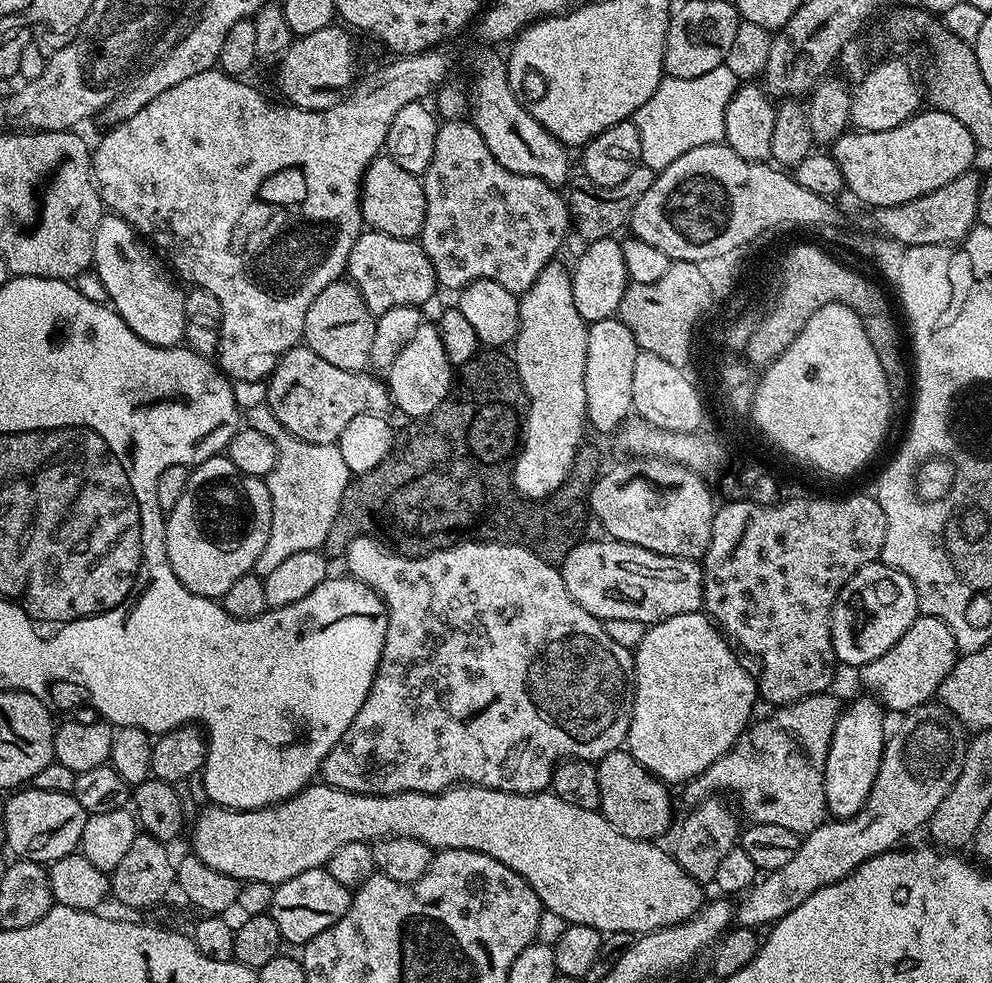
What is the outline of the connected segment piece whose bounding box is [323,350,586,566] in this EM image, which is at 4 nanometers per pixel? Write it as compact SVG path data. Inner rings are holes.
M480 350L476 355L469 358L467 362L459 365L454 376L452 391L447 400L434 409L428 416L422 416L411 421L412 424L404 433L395 437L390 454L374 466L374 470L366 470L359 473L355 478L349 479L346 490L342 494L342 502L338 514L334 518L334 526L330 526L330 534L326 538L323 551L329 557L343 557L344 549L356 536L373 536L376 541L383 544L385 548L393 551L398 556L425 556L436 552L439 548L449 548L452 544L459 544L470 540L486 540L494 544L517 544L526 550L530 550L538 558L545 560L547 564L557 566L564 563L566 554L574 545L579 544L582 539L580 531L584 528L584 512L586 516L586 500L583 495L576 496L563 504L560 498L545 498L543 500L526 500L512 484L512 466L514 457L518 451L518 441L522 436L522 405L525 403L524 388L516 376L516 365L503 351Z

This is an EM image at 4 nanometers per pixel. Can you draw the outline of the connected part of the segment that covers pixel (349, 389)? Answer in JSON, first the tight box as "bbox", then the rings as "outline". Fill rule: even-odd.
{"bbox":[266,346,393,444],"outline":[[[297,346],[285,352],[275,361],[276,369],[272,377],[266,380],[268,394],[266,403],[274,414],[274,418],[294,438],[314,442],[315,444],[336,444],[340,439],[342,430],[346,430],[348,423],[358,418],[358,414],[374,412],[387,413],[387,408],[393,407],[392,399],[388,393],[387,383],[383,379],[375,380],[371,371],[351,372],[350,370],[338,370],[338,366],[330,366],[326,358],[318,358],[314,350],[307,346]]]}

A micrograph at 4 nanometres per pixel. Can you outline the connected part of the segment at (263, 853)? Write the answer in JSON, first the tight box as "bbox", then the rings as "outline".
{"bbox":[191,782,706,934],"outline":[[[313,782],[307,788],[303,788],[298,794],[291,796],[289,800],[279,800],[277,804],[267,804],[264,808],[238,810],[237,808],[208,806],[208,809],[197,818],[196,825],[192,828],[191,851],[198,858],[202,858],[202,862],[206,862],[206,866],[214,866],[214,870],[218,870],[227,876],[232,876],[236,880],[241,882],[257,880],[258,882],[266,882],[275,886],[286,882],[290,878],[298,878],[298,874],[306,874],[306,870],[325,867],[329,858],[339,848],[346,846],[350,842],[375,842],[390,836],[414,838],[418,842],[428,845],[433,850],[453,848],[454,850],[474,850],[482,854],[490,854],[490,858],[502,862],[502,866],[510,866],[510,870],[517,872],[531,886],[534,894],[538,894],[541,905],[551,915],[567,920],[569,924],[590,926],[602,934],[609,932],[643,934],[653,932],[659,928],[666,928],[670,924],[680,924],[684,920],[689,920],[706,902],[706,895],[704,896],[705,889],[700,881],[690,878],[690,874],[686,874],[686,870],[682,870],[682,866],[676,861],[671,851],[663,852],[659,848],[661,846],[659,843],[650,840],[626,838],[626,834],[618,834],[618,830],[614,830],[614,826],[610,826],[610,822],[598,810],[582,810],[578,806],[570,806],[570,802],[562,802],[562,798],[552,795],[551,791],[548,790],[530,796],[523,796],[513,792],[499,792],[493,788],[478,788],[470,784],[461,783],[459,786],[445,788],[443,792],[399,792],[393,796],[367,796],[366,794],[354,794],[346,790],[338,790],[334,786],[323,782]]]}

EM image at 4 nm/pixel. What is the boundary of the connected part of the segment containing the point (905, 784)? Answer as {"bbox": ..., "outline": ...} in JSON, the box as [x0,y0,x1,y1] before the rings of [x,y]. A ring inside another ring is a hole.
{"bbox":[734,702,970,930],"outline":[[[929,702],[919,704],[909,712],[899,717],[900,725],[896,733],[889,735],[884,741],[884,753],[882,762],[878,766],[878,778],[874,778],[874,786],[866,798],[866,802],[855,816],[843,818],[828,818],[823,824],[819,824],[812,832],[807,833],[800,841],[800,848],[778,870],[767,873],[763,878],[757,879],[756,883],[739,897],[734,908],[734,920],[739,927],[760,930],[760,927],[771,926],[781,920],[790,910],[794,910],[810,898],[822,886],[833,884],[849,876],[857,866],[866,862],[872,856],[880,852],[895,849],[896,844],[903,836],[911,834],[915,828],[923,829],[932,819],[934,810],[938,810],[938,802],[950,794],[950,786],[962,774],[962,762],[966,762],[966,750],[970,732],[964,727],[959,718],[949,711],[947,705],[941,702]]]}

